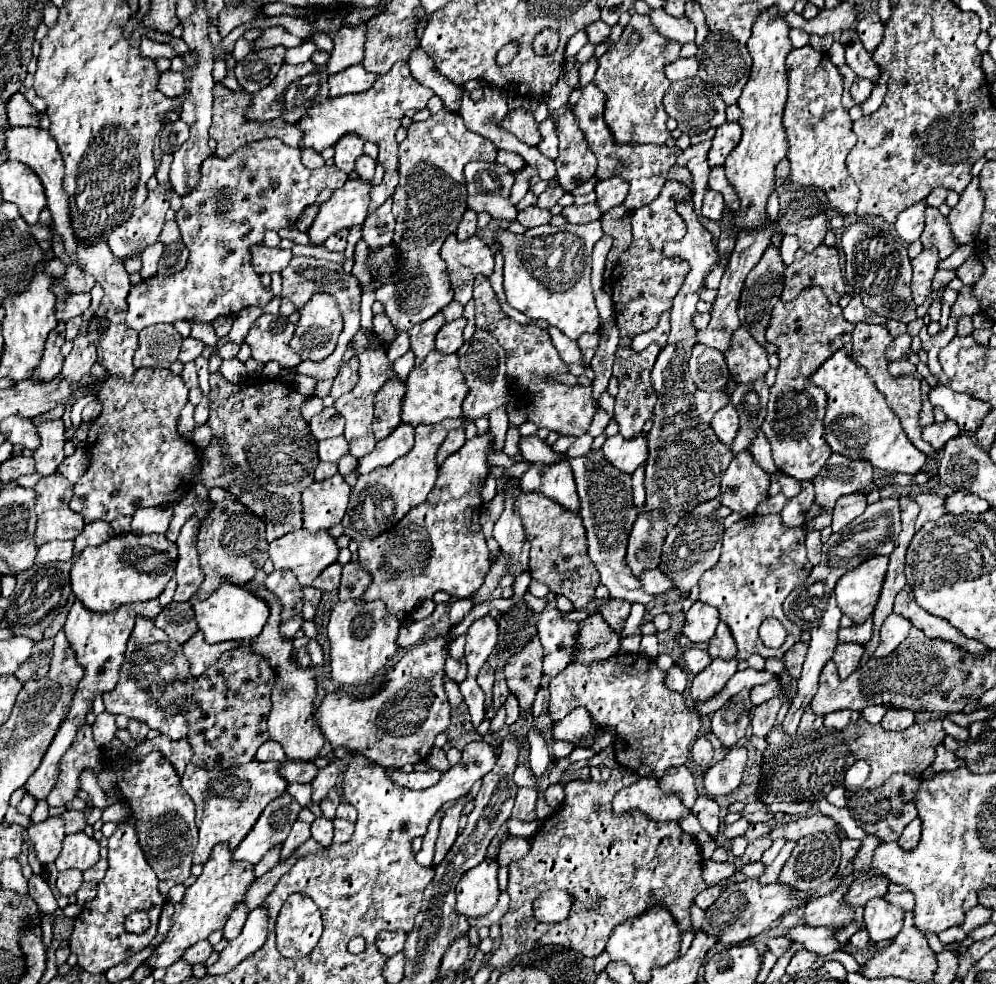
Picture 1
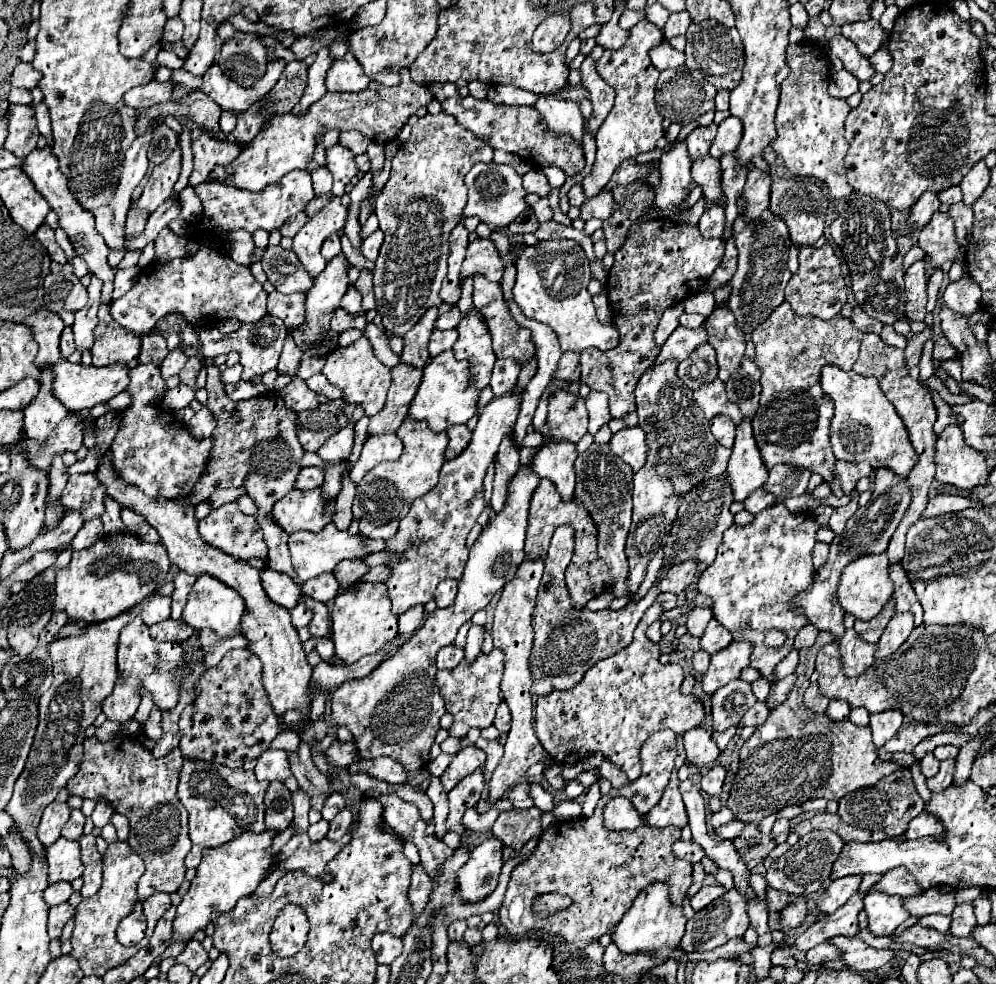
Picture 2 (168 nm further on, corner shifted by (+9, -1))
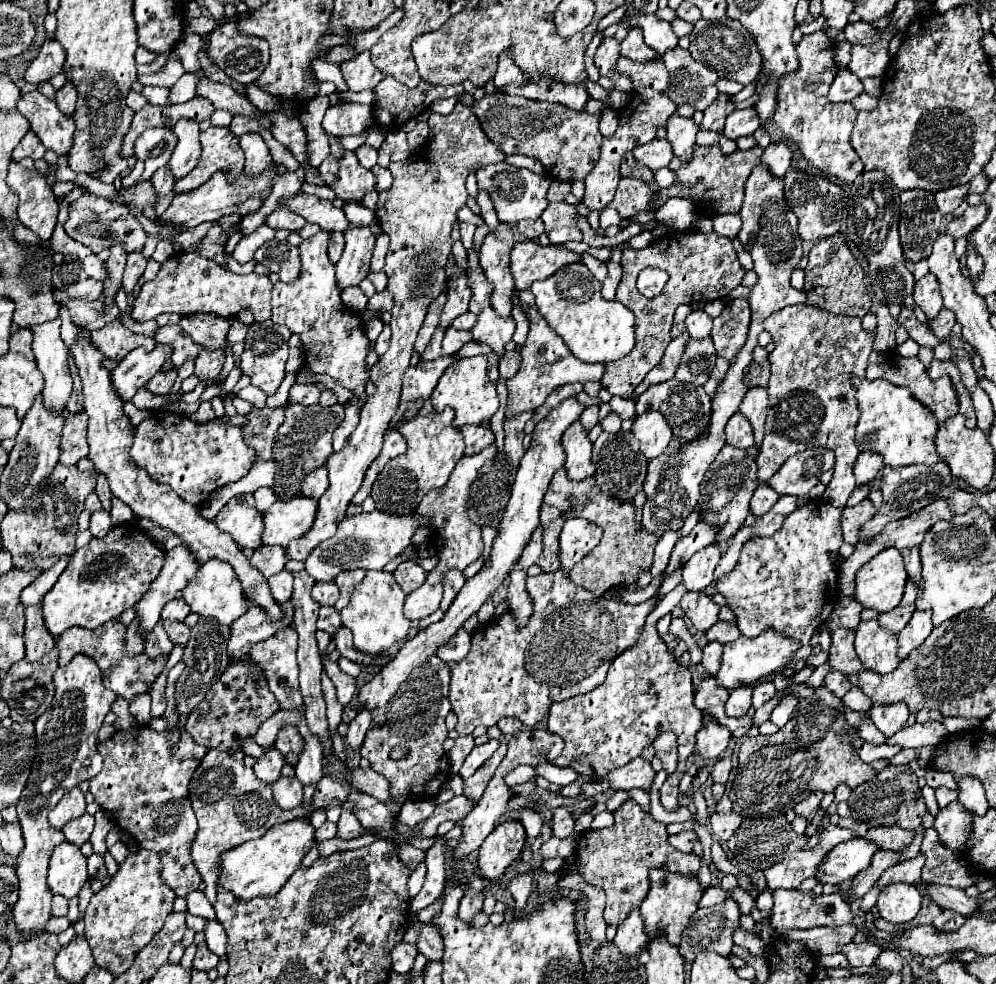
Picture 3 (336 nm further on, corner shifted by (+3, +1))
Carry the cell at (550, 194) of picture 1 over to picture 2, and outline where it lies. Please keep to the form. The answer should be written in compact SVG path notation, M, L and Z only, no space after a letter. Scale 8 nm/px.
M542 196L542 198L532 206L532 210L534 210L538 222L548 222L548 220L552 220L552 208L550 208L550 204L548 204L548 198Z

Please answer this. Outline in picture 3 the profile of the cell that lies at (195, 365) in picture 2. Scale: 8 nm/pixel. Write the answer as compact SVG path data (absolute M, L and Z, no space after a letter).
M218 348L218 350L202 350L198 354L198 358L196 358L194 374L200 380L214 380L214 378L218 378L224 362L226 362L224 348Z

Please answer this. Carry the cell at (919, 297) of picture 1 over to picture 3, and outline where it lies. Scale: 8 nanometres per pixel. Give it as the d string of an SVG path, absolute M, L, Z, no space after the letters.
M928 272L922 280L916 282L914 300L924 310L928 320L936 318L938 312L944 308L942 306L942 296L940 296L940 290L938 290L938 280L934 278L932 272Z

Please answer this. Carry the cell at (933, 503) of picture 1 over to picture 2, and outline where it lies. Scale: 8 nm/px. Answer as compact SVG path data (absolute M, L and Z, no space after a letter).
M938 494L934 498L928 500L926 510L924 510L924 518L932 518L932 516L940 516L940 514L948 514L948 512L956 512L956 510L966 510L966 508L980 508L980 504L976 500L970 500L966 496L950 496L950 494Z

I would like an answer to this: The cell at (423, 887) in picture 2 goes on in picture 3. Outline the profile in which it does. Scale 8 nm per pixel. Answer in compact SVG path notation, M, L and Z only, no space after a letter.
M422 926L420 928L420 940L416 944L416 948L428 958L428 960L442 960L444 954L444 942L440 938L440 932L434 926Z

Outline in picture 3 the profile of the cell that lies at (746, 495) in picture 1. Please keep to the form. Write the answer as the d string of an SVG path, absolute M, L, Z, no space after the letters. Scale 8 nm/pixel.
M756 386L754 390L748 390L742 404L740 404L740 412L750 420L752 428L754 428L756 446L760 446L762 436L764 436L766 410L768 410L768 392L766 392L766 388Z

